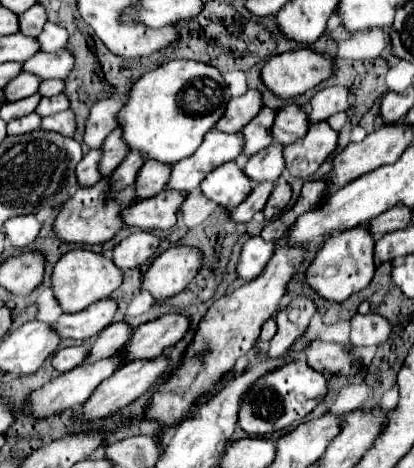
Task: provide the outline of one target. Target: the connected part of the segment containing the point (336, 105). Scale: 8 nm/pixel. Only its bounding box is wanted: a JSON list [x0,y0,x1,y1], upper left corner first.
[309,86,349,122]

